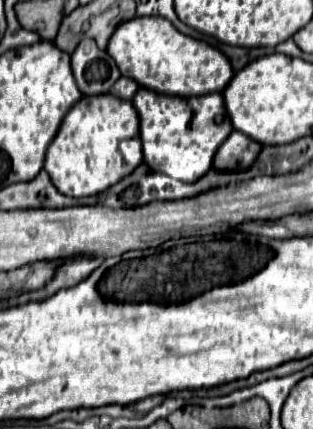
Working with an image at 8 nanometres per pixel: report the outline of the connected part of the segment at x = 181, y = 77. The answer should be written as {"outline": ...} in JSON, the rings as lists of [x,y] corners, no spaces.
{"outline":[[[135,17],[115,31],[109,41],[107,53],[115,59],[125,77],[135,79],[141,87],[165,95],[193,97],[207,93],[221,93],[223,85],[235,75],[229,59],[205,41],[191,39],[179,33],[163,17]]]}

